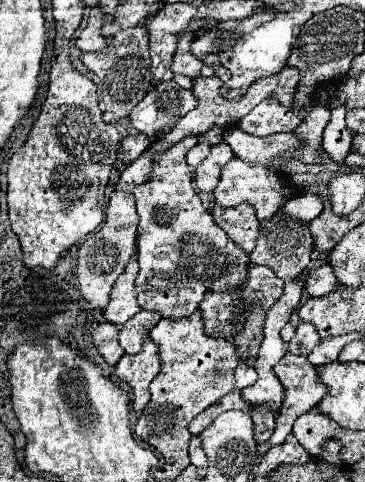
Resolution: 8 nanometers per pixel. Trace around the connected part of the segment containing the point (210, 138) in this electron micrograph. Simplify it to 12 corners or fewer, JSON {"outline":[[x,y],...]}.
{"outline":[[208,129],[198,135],[198,143],[218,145],[224,129]]}

